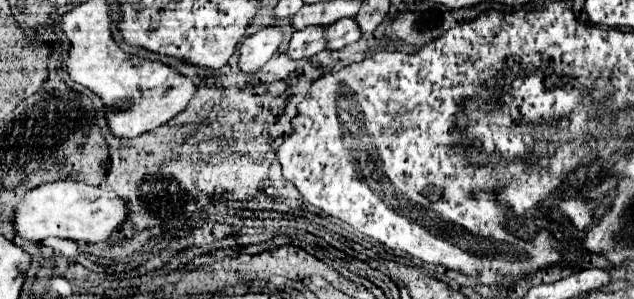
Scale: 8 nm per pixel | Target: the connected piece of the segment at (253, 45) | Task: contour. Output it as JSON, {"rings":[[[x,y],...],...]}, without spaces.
{"rings":[[[264,26],[258,32],[250,34],[240,46],[240,68],[244,72],[260,70],[278,50],[284,38],[282,26]]]}

